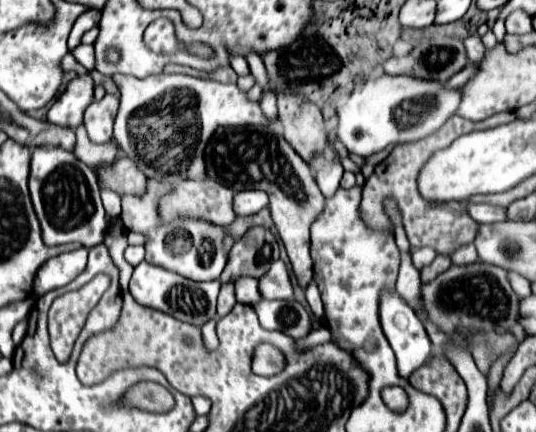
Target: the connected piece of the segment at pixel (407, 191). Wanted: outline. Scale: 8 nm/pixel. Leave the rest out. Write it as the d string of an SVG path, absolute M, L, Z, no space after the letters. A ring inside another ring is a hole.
M499 113L493 115L491 119L473 123L473 121L465 121L465 119L449 119L439 131L435 131L433 135L427 135L415 143L403 143L397 145L393 151L380 162L374 169L373 175L367 179L367 183L363 185L363 201L361 201L361 217L365 219L367 225L377 227L377 229L393 229L389 217L383 213L383 205L381 201L385 197L395 197L401 215L403 215L403 225L407 231L407 239L411 243L411 247L425 247L431 245L437 253L445 253L449 255L459 243L471 243L475 239L475 231L477 231L477 223L467 215L467 207L461 201L449 201L449 203L433 203L423 199L423 195L419 195L419 187L417 187L417 177L419 171L423 167L423 163L427 163L427 157L431 157L435 151L449 147L457 137L477 131L477 129L491 129L503 123L511 123L515 121L517 115L515 113Z

